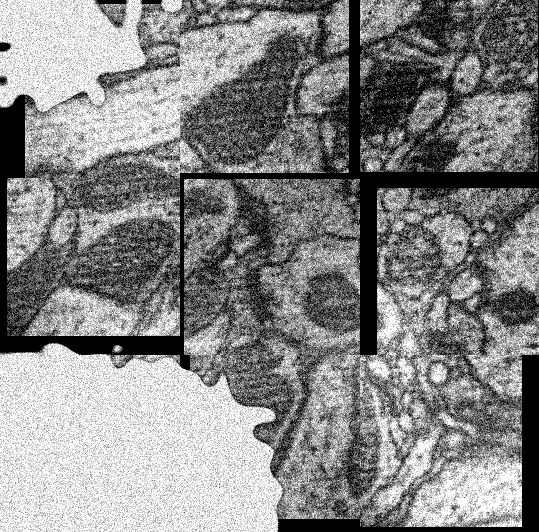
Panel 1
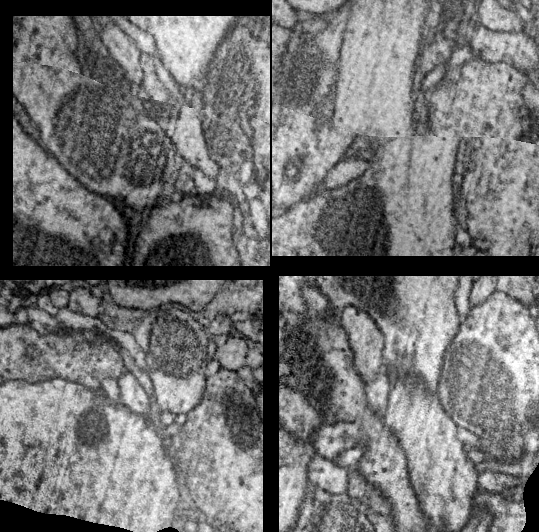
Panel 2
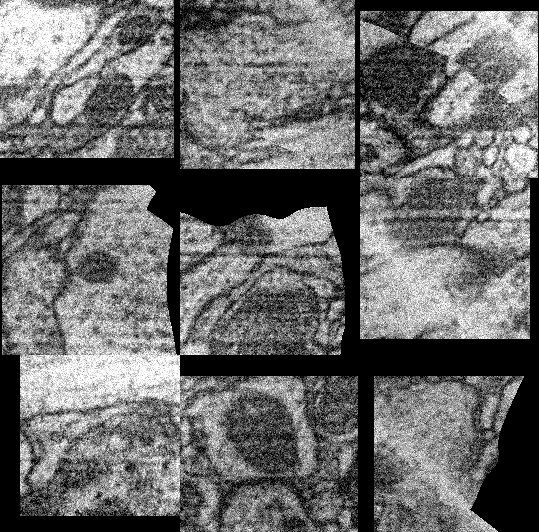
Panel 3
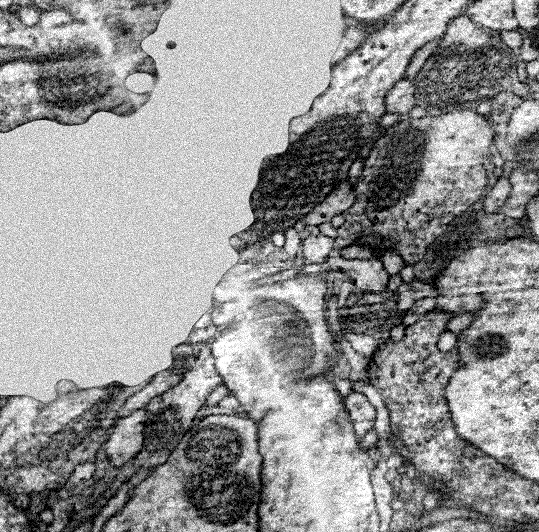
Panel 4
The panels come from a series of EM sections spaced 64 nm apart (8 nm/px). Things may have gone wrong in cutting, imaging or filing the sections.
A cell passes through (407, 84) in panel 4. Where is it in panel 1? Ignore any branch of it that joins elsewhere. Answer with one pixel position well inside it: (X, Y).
(466, 79)

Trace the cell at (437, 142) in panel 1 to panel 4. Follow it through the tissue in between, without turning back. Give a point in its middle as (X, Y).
(426, 172)

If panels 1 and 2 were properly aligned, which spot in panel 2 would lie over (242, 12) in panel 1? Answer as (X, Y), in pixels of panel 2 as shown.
(460, 299)

